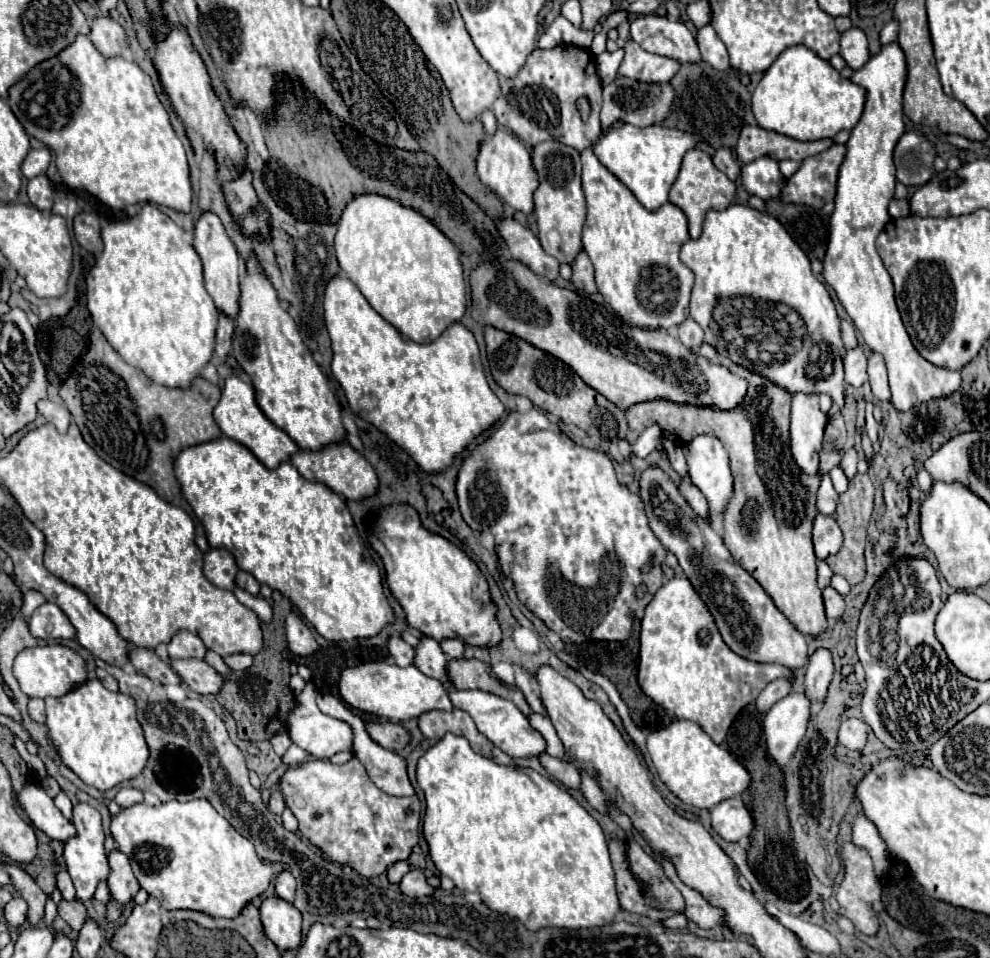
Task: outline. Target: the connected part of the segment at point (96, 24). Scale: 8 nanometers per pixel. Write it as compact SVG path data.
M98 17L92 21L90 41L104 57L120 57L128 49L126 31L112 17Z

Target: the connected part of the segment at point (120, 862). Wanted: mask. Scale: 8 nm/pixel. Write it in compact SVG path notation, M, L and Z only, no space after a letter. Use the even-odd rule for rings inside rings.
M112 849L108 855L108 861L112 865L112 873L108 877L108 889L110 895L118 901L118 903L130 903L132 897L138 893L140 883L136 881L132 867L130 867L130 859L126 853L122 853L120 849Z

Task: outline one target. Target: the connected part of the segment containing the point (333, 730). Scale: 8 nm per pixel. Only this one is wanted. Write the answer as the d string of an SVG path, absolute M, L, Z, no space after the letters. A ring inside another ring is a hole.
M308 685L300 695L296 695L296 709L292 709L292 717L288 717L288 721L290 721L288 723L290 739L316 759L330 759L338 751L352 751L352 741L354 741L352 727L346 721L320 713L320 709L316 707L316 701L314 701L312 685Z

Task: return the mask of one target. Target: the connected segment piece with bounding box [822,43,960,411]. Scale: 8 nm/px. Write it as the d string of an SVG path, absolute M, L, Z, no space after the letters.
M890 43L884 45L882 51L874 57L868 59L868 63L854 71L854 75L850 77L852 81L856 81L858 85L862 85L868 95L866 95L866 105L864 105L864 113L858 121L858 125L852 129L852 135L846 143L848 153L846 159L840 167L840 175L838 175L838 193L836 193L836 209L830 217L830 239L828 239L828 247L826 247L826 257L824 257L824 279L826 283L836 291L840 303L844 305L848 317L854 321L856 329L862 333L866 345L874 351L884 355L886 365L888 365L888 379L890 379L890 391L892 391L892 403L896 409L910 409L912 405L920 403L920 401L928 401L934 397L944 397L948 393L954 393L960 387L960 373L958 371L950 371L950 369L942 369L932 365L930 361L926 361L916 347L912 345L912 339L902 323L900 311L896 307L894 301L894 285L892 279L874 247L876 237L880 235L880 231L884 229L884 225L890 221L890 213L888 213L888 203L894 197L894 187L896 187L896 167L894 167L894 147L896 141L902 137L906 125L904 125L904 113L902 113L902 89L906 83L906 57L900 49L898 43Z

